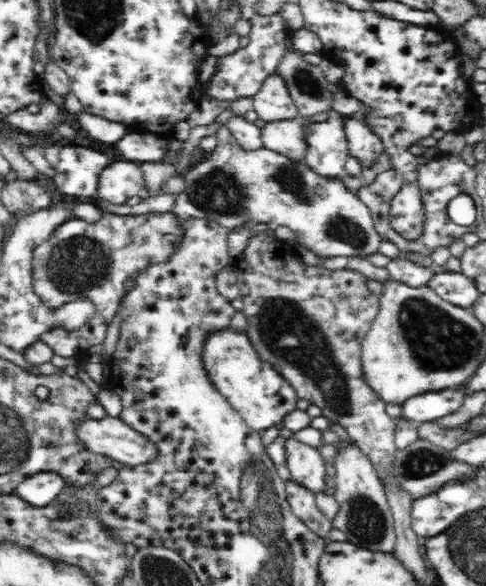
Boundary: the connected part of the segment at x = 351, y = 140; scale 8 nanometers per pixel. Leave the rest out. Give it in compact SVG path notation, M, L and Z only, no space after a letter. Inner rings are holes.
M362 112L339 115L341 128L347 136L349 153L359 158L363 164L369 164L378 154L385 151L380 135L377 135L366 122Z

